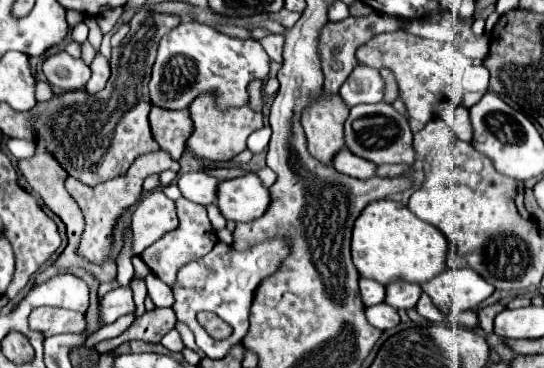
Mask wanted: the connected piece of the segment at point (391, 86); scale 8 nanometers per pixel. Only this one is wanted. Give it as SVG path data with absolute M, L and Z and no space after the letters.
M382 69L380 71L380 75L384 77L384 81L386 81L386 103L392 103L394 99L396 99L396 95L398 95L398 83L396 83L396 77L392 75L392 71L390 69Z

